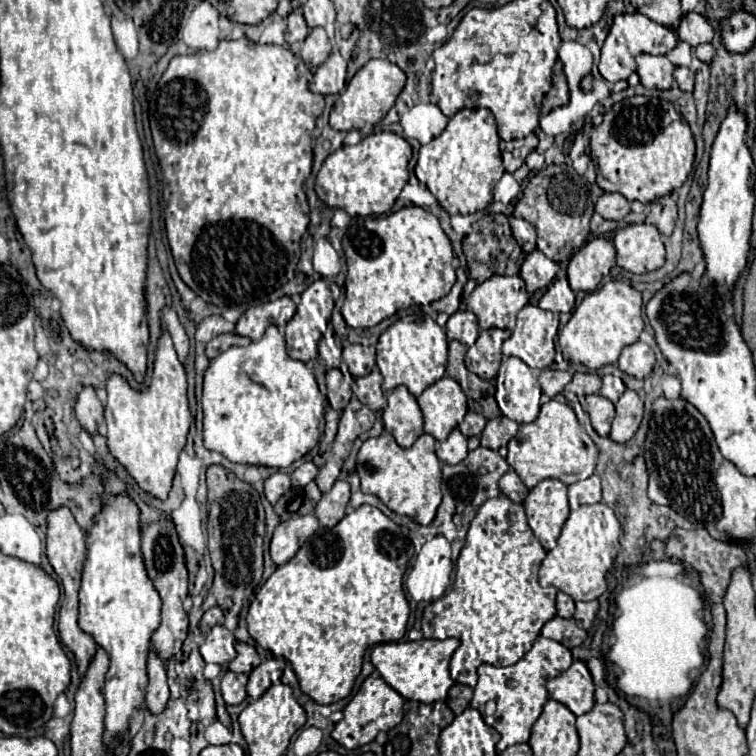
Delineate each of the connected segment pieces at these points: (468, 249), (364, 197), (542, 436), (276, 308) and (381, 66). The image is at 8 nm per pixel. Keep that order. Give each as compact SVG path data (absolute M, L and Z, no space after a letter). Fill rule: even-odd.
M485 213L483 219L473 225L473 231L463 239L463 251L467 257L467 265L469 265L469 275L479 283L489 279L491 275L503 275L505 263L507 263L513 247L515 247L515 239L511 235L511 227L509 227L507 217Z
M391 131L367 135L357 145L343 145L325 159L315 179L317 197L333 209L347 211L351 217L387 213L409 179L409 159L411 145L403 137Z
M549 399L541 405L539 417L533 423L521 425L517 435L509 441L507 463L529 489L549 477L571 485L593 475L597 463L597 447L579 423L575 411L567 403Z
M279 297L275 301L249 307L237 321L235 333L249 339L261 339L269 325L285 327L293 315L295 315L295 303L291 301L291 297Z
M385 59L367 61L347 83L341 97L335 101L329 115L331 127L337 131L351 131L351 129L361 129L363 125L379 123L395 105L395 99L403 87L405 87L405 73L395 63Z

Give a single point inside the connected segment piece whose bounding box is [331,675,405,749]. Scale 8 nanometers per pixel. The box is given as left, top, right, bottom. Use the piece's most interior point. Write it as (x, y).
(376, 707)

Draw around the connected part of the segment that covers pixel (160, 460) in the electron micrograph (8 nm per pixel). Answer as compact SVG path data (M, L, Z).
M161 325L161 337L157 341L155 365L149 387L137 391L127 383L125 377L111 373L105 389L105 435L111 455L133 475L143 491L165 499L171 489L177 459L181 449L185 447L191 425L191 411L187 405L187 375L183 363L177 359L165 325Z

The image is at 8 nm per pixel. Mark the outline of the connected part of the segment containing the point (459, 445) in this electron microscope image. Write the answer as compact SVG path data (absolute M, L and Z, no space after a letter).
M453 429L447 441L437 443L437 457L449 465L457 465L467 457L467 439L459 429Z

